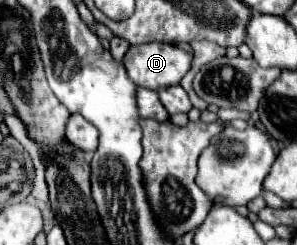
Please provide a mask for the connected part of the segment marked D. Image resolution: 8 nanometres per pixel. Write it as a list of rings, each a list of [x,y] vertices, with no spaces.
[[[145,43],[131,45],[123,65],[129,79],[147,89],[163,85],[177,85],[191,69],[193,55],[181,47],[169,43]]]

